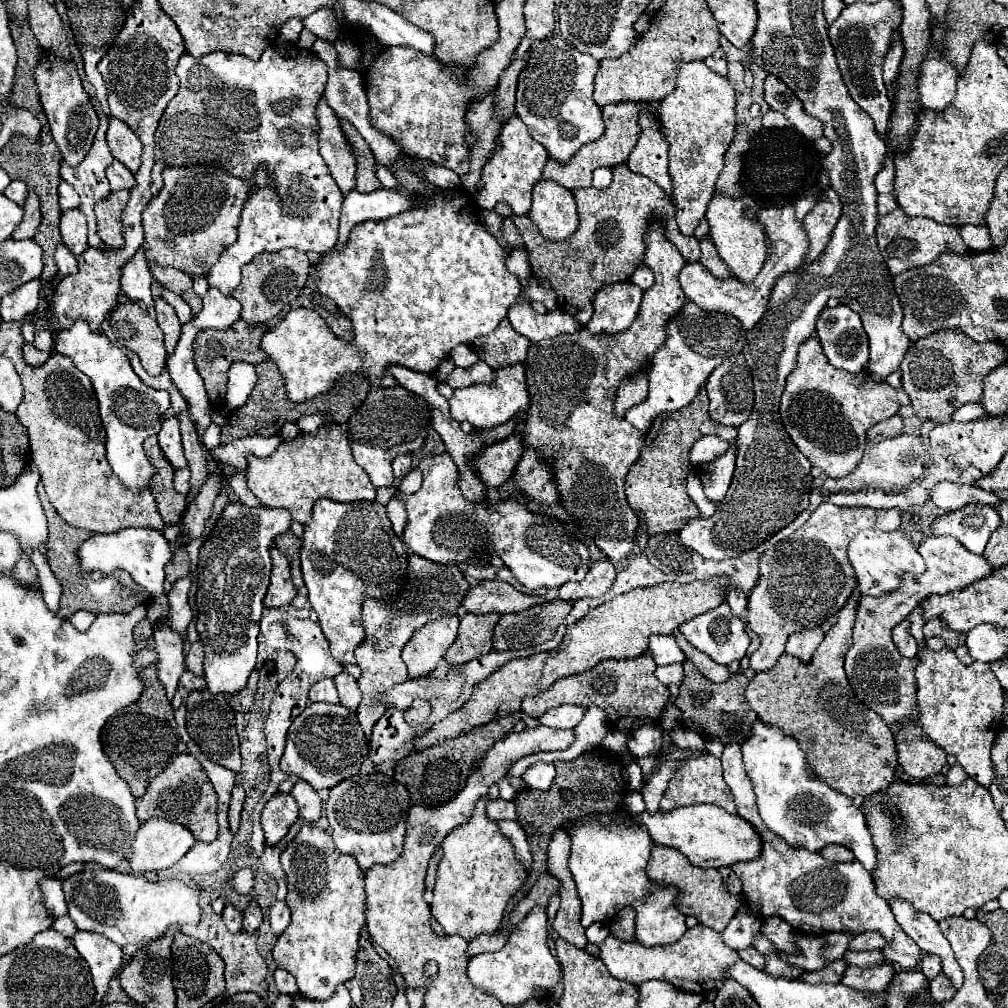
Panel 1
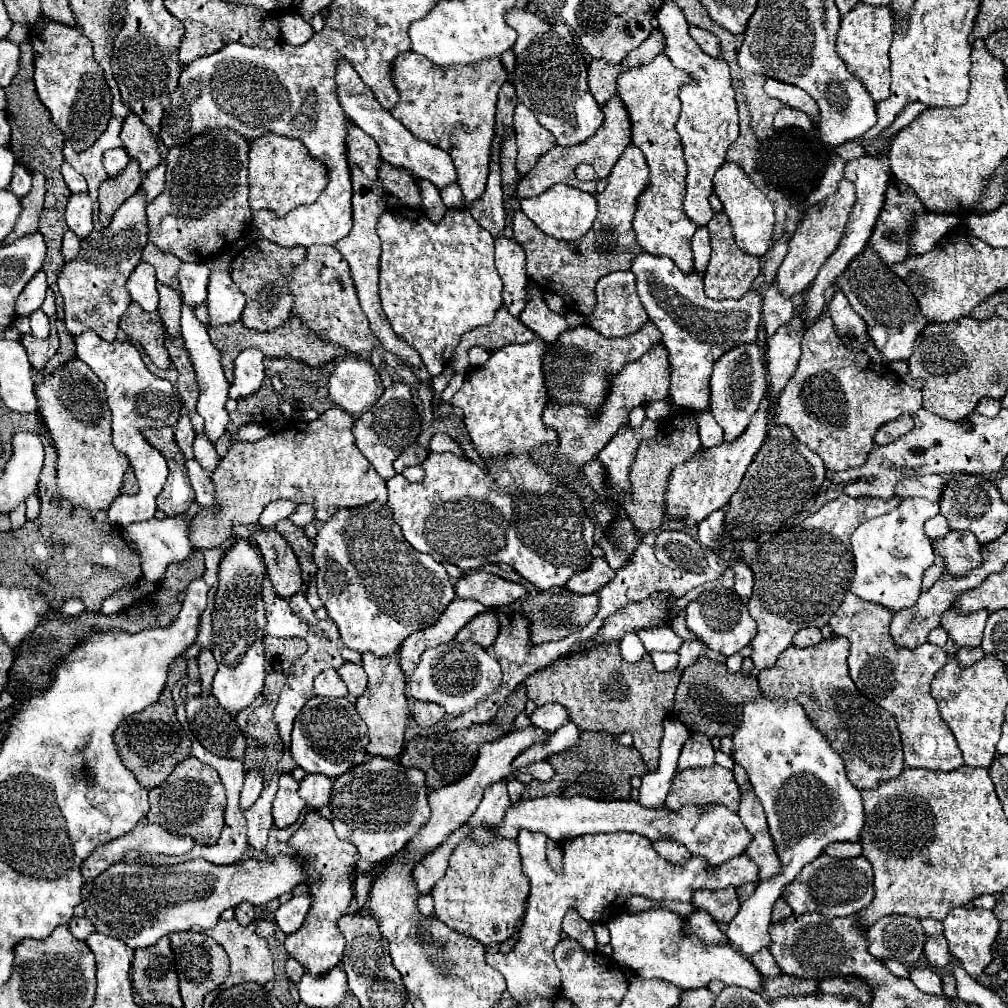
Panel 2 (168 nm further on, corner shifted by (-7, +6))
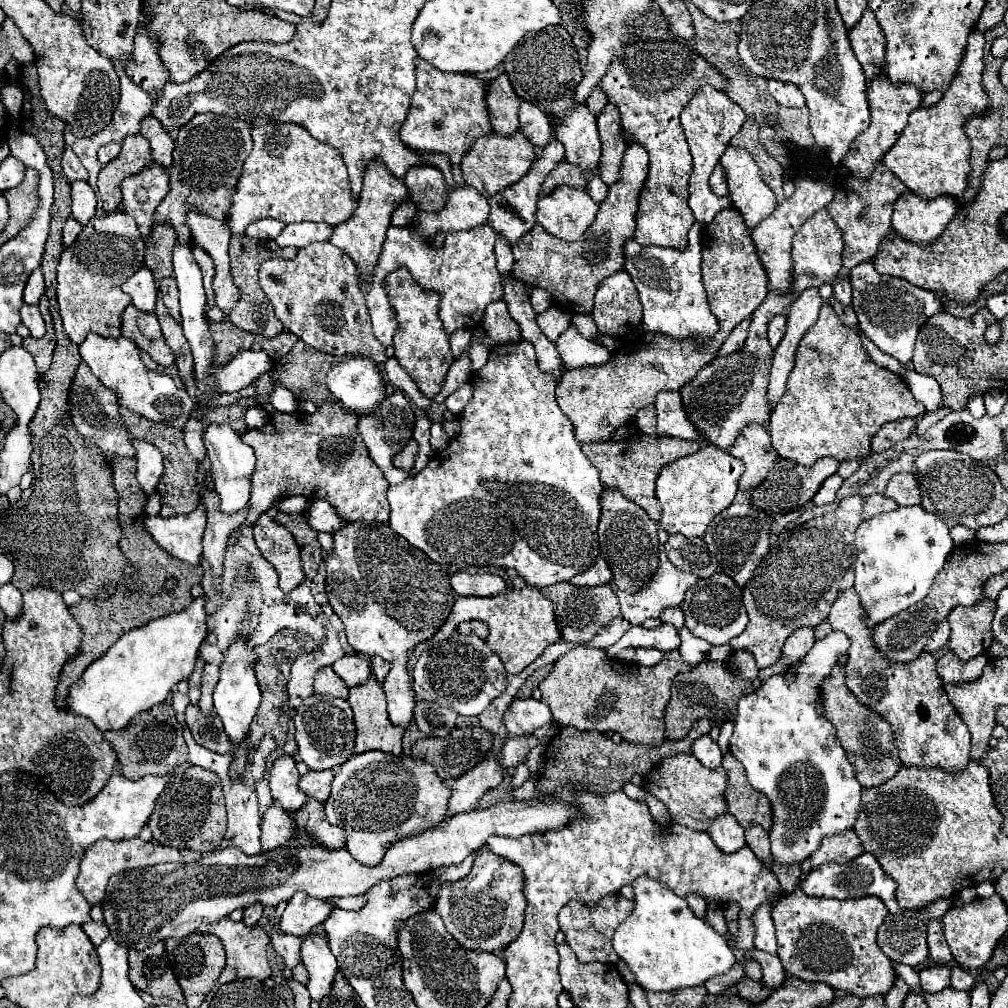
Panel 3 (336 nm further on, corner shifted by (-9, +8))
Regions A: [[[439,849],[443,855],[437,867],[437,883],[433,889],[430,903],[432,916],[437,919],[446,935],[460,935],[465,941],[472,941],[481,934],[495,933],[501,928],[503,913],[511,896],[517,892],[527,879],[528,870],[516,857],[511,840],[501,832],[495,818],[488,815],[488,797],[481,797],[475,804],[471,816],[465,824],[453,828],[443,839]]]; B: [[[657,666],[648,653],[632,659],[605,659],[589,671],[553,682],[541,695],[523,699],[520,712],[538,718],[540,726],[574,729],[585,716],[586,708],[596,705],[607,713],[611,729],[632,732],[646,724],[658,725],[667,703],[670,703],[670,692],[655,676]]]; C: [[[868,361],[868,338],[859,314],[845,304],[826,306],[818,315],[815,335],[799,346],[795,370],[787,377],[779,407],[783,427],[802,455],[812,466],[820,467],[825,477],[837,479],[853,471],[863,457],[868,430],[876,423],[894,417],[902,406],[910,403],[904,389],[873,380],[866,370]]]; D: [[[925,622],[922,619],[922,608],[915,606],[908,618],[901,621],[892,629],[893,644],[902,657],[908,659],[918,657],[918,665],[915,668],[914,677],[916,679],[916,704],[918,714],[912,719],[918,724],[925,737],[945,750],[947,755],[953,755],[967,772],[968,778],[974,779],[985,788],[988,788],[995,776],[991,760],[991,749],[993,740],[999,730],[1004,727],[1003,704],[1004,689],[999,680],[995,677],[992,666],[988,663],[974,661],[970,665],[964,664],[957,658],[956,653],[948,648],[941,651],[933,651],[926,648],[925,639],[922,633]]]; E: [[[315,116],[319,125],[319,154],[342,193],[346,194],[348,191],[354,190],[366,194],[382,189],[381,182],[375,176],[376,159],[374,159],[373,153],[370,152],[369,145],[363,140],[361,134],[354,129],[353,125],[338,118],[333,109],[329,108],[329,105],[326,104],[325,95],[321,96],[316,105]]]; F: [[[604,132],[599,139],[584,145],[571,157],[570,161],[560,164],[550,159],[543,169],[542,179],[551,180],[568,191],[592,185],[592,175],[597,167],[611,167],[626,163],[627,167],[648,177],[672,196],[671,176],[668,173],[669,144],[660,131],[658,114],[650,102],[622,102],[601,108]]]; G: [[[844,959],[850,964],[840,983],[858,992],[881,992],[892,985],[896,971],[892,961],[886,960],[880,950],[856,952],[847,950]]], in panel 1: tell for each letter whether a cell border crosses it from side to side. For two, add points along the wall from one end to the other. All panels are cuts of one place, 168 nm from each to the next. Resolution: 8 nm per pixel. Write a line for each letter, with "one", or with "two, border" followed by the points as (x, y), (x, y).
A: one
B: two, border (586, 707), (580, 704), (566, 703), (553, 706), (538, 718)
C: two, border (815, 335), (820, 342), (824, 356), (834, 366), (854, 373), (865, 370)
D: two, border (908, 618), (909, 632), (917, 644), (917, 655)
E: two, border (341, 119), (339, 121), (340, 128), (351, 144), (352, 156), (355, 162), (354, 189)
F: two, border (654, 106), (644, 111), (638, 117), (641, 130), (626, 158), (626, 162)
G: two, border (886, 960), (865, 967), (855, 964), (850, 965)

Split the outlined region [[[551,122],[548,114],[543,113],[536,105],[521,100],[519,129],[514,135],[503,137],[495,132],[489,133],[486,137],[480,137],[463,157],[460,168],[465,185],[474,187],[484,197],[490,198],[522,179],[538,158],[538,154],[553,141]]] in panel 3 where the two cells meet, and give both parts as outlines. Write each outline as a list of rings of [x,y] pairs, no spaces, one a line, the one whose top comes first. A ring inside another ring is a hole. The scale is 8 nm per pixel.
[[[521,100],[519,107],[519,128],[522,136],[532,144],[535,152],[540,154],[553,141],[551,118],[536,105]]]
[[[520,128],[511,136],[503,137],[498,133],[489,133],[486,137],[480,137],[472,148],[467,151],[460,163],[465,185],[474,187],[477,192],[486,198],[507,189],[509,186],[522,179],[531,165],[538,158],[538,153],[532,148],[532,144],[522,136]]]

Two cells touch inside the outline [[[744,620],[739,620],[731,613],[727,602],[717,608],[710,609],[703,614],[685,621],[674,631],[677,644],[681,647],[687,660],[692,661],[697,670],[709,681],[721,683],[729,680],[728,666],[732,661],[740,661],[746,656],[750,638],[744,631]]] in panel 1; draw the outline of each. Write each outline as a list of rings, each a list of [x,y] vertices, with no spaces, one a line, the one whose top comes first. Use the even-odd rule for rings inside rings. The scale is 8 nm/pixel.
[[[725,602],[717,608],[685,621],[679,626],[678,631],[692,647],[709,655],[716,663],[728,666],[732,661],[741,662],[749,648],[750,638],[744,631],[744,622],[744,620],[739,620],[738,617],[732,615],[729,605]]]
[[[678,630],[674,631],[674,637],[679,647],[681,647],[682,652],[685,653],[687,660],[692,661],[697,670],[707,677],[709,681],[721,683],[729,680],[730,675],[732,675],[729,673],[729,667],[716,663],[709,655],[692,647]]]

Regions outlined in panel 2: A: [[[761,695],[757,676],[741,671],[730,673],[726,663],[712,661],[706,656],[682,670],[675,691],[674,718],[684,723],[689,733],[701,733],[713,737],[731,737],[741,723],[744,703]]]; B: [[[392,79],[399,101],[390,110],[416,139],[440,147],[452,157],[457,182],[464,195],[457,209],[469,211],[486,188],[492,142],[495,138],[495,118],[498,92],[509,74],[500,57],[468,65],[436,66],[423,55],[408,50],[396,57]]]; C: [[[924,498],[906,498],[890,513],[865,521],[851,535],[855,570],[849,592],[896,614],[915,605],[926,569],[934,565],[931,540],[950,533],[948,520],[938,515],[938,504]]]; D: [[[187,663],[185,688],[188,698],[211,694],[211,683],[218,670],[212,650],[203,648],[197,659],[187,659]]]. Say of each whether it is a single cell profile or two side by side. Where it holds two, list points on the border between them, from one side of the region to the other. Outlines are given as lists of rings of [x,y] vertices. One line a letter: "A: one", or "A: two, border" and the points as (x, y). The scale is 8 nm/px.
A: one
B: one
C: two, border (937, 515), (931, 516), (923, 524), (923, 530), (930, 540)
D: two, border (197, 659), (199, 677), (201, 694)

